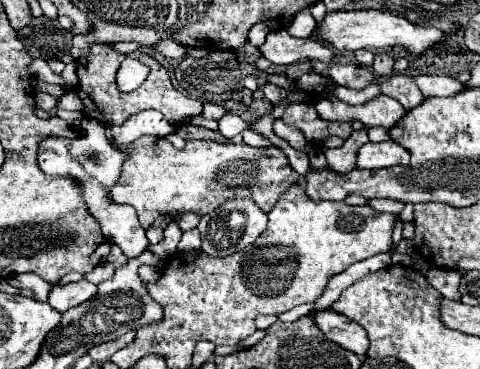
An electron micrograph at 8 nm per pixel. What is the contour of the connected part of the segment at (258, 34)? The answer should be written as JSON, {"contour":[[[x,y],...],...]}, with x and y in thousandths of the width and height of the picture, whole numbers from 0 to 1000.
{"contour":[[[531,65],[527,76],[523,76],[523,87],[519,87],[519,103],[523,103],[523,114],[527,119],[544,119],[544,114],[552,114],[552,98],[556,98],[556,87],[560,87],[560,76],[552,70],[552,65]]]}

